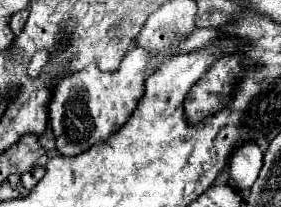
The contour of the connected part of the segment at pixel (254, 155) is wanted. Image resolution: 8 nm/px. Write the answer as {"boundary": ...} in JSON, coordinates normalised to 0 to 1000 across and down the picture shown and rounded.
{"boundary":[[[865,696],[815,763],[815,841],[822,841],[815,879],[851,918],[893,908],[907,889],[907,860],[922,850],[929,802],[936,802],[929,715],[915,696]]]}

